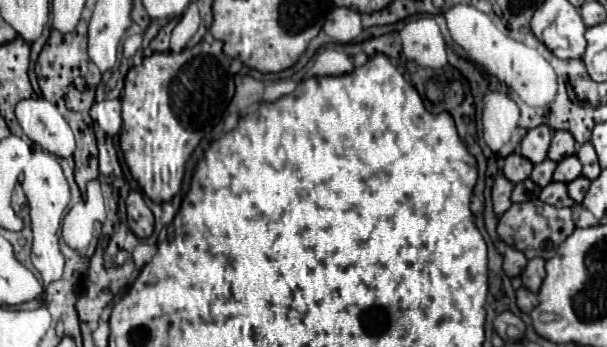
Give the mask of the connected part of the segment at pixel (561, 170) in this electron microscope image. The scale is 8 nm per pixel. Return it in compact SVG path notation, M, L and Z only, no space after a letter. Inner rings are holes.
M568 156L568 158L564 158L564 160L560 160L558 164L556 164L556 170L554 170L554 176L552 176L552 180L554 182L572 182L574 178L578 178L580 176L580 170L582 170L582 164L580 164L580 160L576 158L576 156Z

